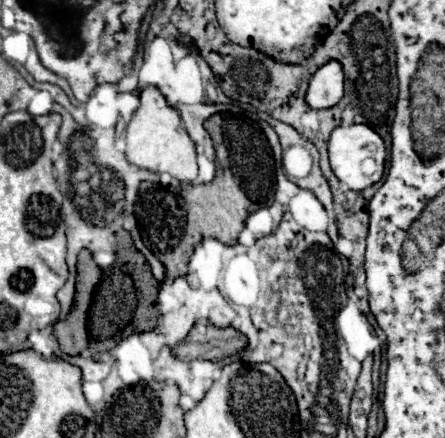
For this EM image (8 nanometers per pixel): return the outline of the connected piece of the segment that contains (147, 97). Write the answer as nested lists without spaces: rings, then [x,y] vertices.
[[[144,88],[140,92],[140,108],[134,112],[132,120],[126,126],[126,158],[130,164],[150,172],[168,172],[180,182],[192,184],[198,174],[196,150],[186,128],[182,126],[180,114],[168,106],[166,98],[158,88]]]

